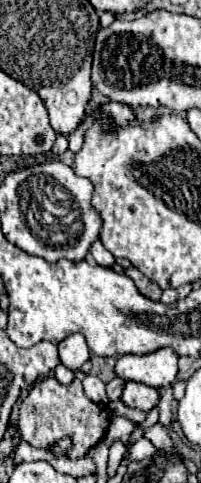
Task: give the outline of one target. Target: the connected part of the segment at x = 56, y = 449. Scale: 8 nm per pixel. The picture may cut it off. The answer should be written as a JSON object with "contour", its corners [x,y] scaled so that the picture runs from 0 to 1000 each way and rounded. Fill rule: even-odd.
{"contour":[[[308,905],[299,913],[259,917],[259,921],[239,925],[239,934],[249,934],[269,946],[328,946],[348,925],[358,925],[358,909],[348,909],[348,905]]]}

